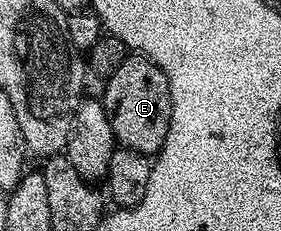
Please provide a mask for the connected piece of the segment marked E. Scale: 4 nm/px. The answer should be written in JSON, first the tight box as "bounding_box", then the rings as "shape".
{"bounding_box":[101,53,171,156],"shape":[[[138,53],[128,54],[117,73],[105,80],[104,87],[107,88],[101,94],[101,102],[111,119],[116,144],[129,151],[154,156],[163,147],[171,120],[171,90],[162,67]]]}

